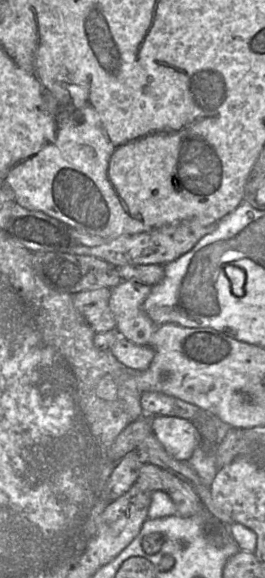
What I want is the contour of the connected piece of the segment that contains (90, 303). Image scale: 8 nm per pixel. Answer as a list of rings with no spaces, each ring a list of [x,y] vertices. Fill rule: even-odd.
[[[98,288],[73,294],[75,308],[95,333],[115,330],[116,323],[109,307],[111,290]]]

